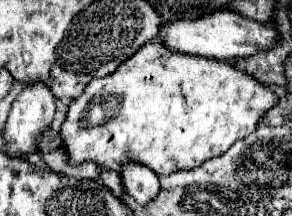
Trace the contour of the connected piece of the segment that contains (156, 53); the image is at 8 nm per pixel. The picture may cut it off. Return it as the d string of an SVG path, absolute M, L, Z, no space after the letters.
M152 39L112 75L94 79L84 89L84 95L72 99L60 135L68 163L72 165L94 161L100 169L120 173L126 163L142 163L162 179L174 171L200 167L204 161L226 153L238 139L248 137L256 129L262 113L276 103L276 93L254 77L234 69L230 63L196 55L176 55L164 49L158 39Z

